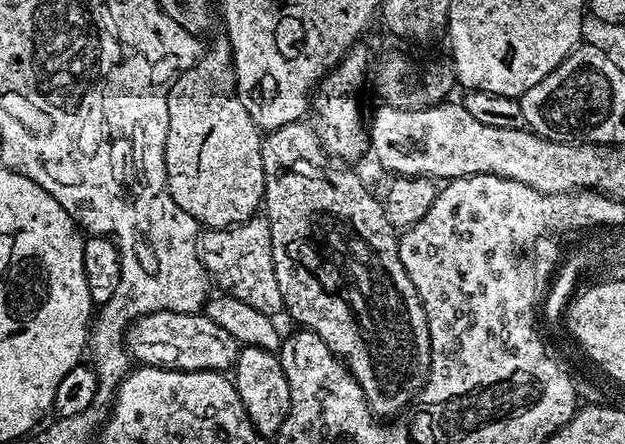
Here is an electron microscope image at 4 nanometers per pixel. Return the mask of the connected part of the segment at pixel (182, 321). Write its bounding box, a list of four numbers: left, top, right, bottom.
[125,311,241,373]

